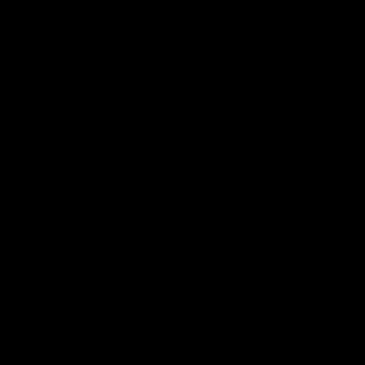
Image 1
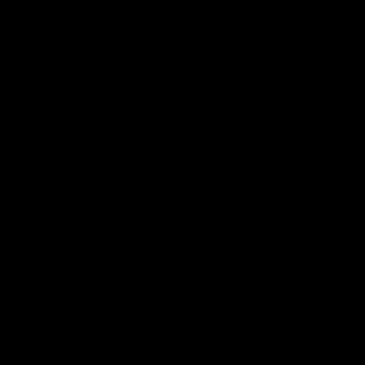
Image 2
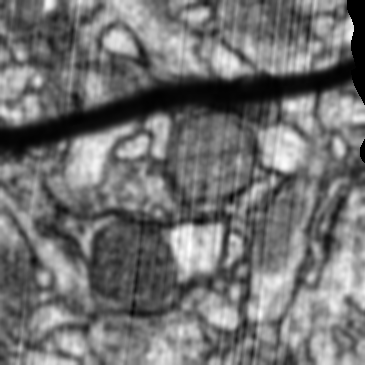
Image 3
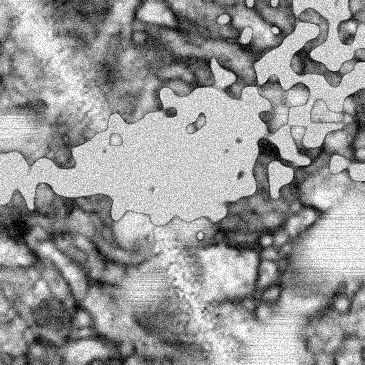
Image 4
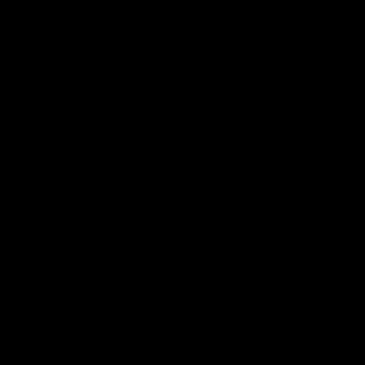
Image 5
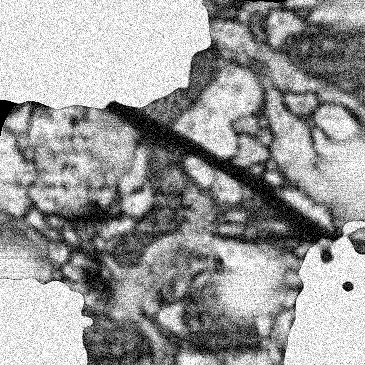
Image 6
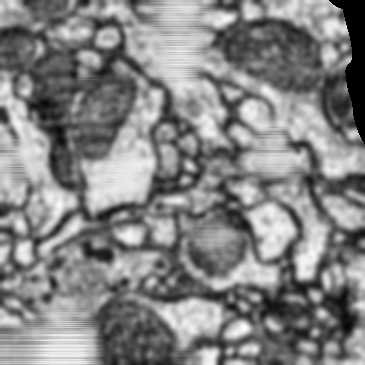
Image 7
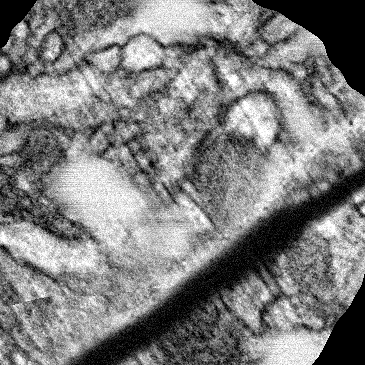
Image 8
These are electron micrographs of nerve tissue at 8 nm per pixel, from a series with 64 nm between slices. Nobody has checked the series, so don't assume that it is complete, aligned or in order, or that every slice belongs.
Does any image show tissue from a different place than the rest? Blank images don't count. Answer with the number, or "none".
none

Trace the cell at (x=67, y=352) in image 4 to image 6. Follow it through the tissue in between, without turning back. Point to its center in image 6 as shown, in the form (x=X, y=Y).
(x=194, y=364)

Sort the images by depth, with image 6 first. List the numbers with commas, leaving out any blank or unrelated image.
6, 7, 8, 3, 4

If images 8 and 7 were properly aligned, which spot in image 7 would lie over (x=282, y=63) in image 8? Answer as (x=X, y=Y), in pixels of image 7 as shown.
(x=338, y=214)

